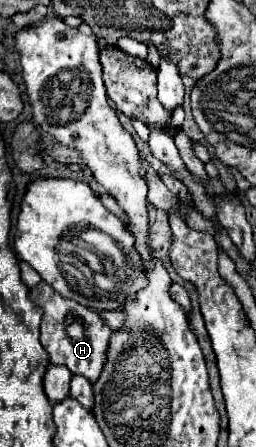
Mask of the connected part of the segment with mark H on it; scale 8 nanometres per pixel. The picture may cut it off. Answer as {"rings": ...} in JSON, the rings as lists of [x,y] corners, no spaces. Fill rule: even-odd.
{"rings":[[[36,284],[30,290],[30,298],[44,308],[42,326],[40,326],[40,344],[50,356],[50,364],[62,364],[72,374],[86,376],[88,382],[96,382],[104,368],[104,352],[108,352],[108,340],[112,330],[108,324],[90,308],[62,298],[50,284]],[[74,324],[80,324],[80,330],[74,330]]]}

